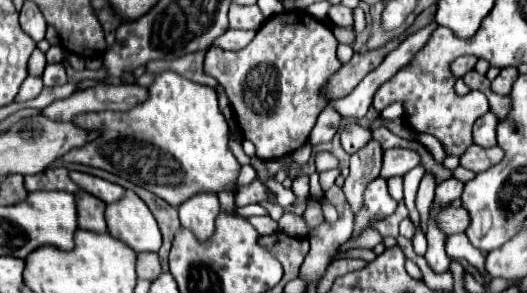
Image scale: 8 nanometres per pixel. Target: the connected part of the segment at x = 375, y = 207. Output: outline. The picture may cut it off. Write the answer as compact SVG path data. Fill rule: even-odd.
M382 176L372 180L364 190L362 210L356 212L356 216L354 216L354 234L352 234L352 238L358 238L364 230L372 228L376 222L380 222L386 216L394 214L394 210L396 210L396 202L388 194L386 180Z

